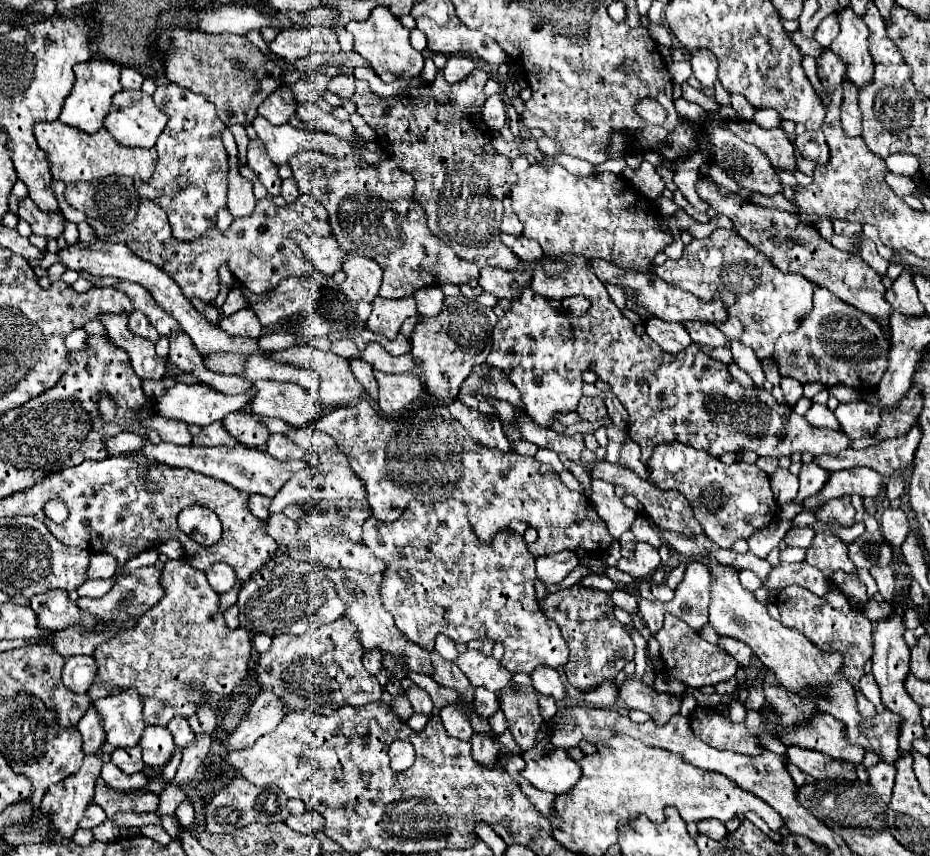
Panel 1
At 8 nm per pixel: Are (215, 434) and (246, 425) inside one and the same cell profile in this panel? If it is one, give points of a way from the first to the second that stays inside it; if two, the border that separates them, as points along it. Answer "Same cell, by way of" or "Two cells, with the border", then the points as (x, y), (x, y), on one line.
Two cells, with the border (222, 421), (222, 424), (224, 425), (226, 432), (230, 434), (232, 438), (235, 438), (235, 441), (240, 441), (241, 445)

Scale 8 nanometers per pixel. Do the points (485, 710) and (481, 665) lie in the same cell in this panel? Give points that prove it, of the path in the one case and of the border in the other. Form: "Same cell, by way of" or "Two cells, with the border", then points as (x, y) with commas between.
Two cells, with the border (473, 689), (479, 687), (486, 687), (486, 690), (491, 690), (492, 692), (497, 693)

